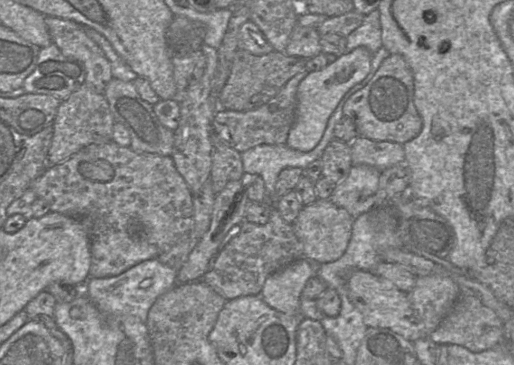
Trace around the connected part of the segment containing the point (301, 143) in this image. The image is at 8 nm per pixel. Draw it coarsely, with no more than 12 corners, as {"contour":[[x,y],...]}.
{"contour":[[357,47],[309,72],[296,95],[287,145],[309,152],[372,54]]}

